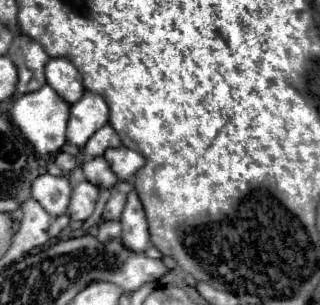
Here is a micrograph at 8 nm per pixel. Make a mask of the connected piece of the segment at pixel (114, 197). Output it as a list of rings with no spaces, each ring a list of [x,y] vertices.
[[[120,181],[120,183],[116,183],[116,185],[112,187],[112,195],[110,195],[110,199],[108,199],[108,203],[106,203],[106,209],[104,209],[104,215],[102,215],[106,221],[108,221],[108,219],[118,221],[118,219],[120,219],[122,209],[124,209],[124,205],[126,205],[126,197],[128,197],[130,191],[132,191],[132,185],[126,183],[126,181]]]

